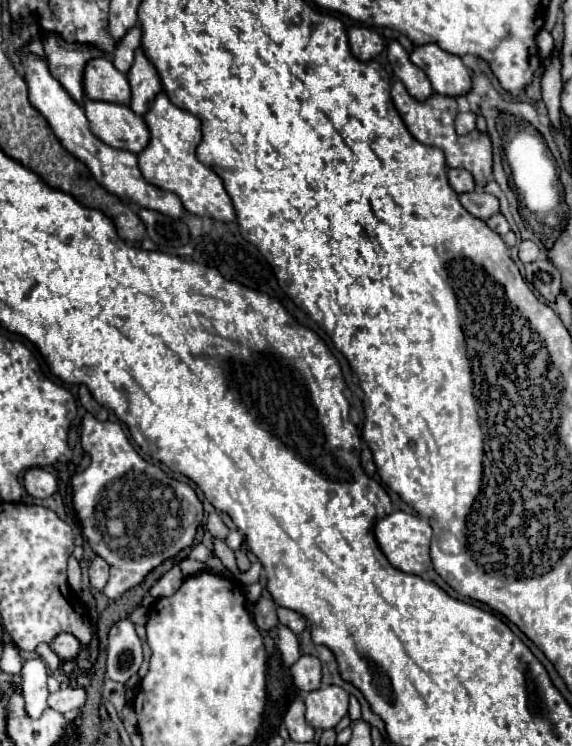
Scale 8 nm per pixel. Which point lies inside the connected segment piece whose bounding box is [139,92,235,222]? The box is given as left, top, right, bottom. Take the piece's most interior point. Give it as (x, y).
(169, 162)

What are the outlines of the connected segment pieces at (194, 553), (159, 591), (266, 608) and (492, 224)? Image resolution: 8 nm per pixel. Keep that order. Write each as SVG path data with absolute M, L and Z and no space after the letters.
M199 543L193 547L188 557L206 563L212 555L213 550L207 548L202 543Z
M176 564L167 572L167 574L158 580L151 590L149 590L149 594L151 594L153 598L171 596L171 594L175 594L175 592L179 590L181 582L183 582L183 574L179 565Z
M259 598L253 608L253 618L259 630L271 630L277 624L277 606L271 598Z
M495 214L495 216L491 216L491 218L487 220L487 226L489 226L493 232L501 234L501 236L505 236L505 234L509 232L509 224L507 224L507 220L505 220L503 214Z

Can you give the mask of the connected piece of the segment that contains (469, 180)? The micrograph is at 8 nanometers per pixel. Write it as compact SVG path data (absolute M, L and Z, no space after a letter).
M449 168L447 170L447 176L449 176L449 184L453 182L453 190L457 194L463 194L463 192L473 192L475 190L475 182L473 182L473 176L467 172L467 170L453 170Z

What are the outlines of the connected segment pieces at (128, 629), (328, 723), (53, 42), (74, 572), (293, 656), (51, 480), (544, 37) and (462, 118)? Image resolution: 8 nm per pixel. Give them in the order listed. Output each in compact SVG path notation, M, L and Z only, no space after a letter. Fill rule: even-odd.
M129 618L119 620L109 632L107 646L107 676L115 682L127 682L137 674L143 662L141 640Z
M327 686L313 690L305 696L305 718L313 728L335 728L347 714L349 694L339 686Z
M49 32L45 40L45 54L53 76L77 100L83 100L83 68L91 58L103 56L95 46L69 44L59 34Z
M71 556L69 566L67 566L67 576L69 576L69 586L73 592L81 592L81 568L79 562Z
M279 624L279 650L281 650L281 656L283 656L283 664L287 668L301 656L297 636L283 624Z
M31 468L23 476L23 486L33 498L47 498L57 492L57 478L43 468Z
M541 30L539 36L537 36L537 46L539 46L539 52L541 52L541 58L549 56L551 50L553 50L553 36L547 32L547 30Z
M459 112L455 118L455 130L457 130L457 134L469 134L471 130L475 130L475 114Z

